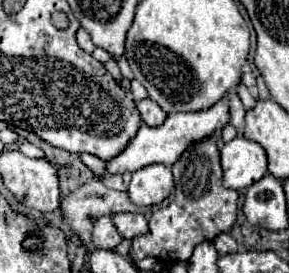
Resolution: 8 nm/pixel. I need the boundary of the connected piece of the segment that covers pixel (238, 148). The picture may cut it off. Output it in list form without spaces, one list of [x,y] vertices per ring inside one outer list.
[[[235,137],[219,151],[223,167],[223,185],[243,189],[259,181],[267,173],[265,149],[245,137]]]

